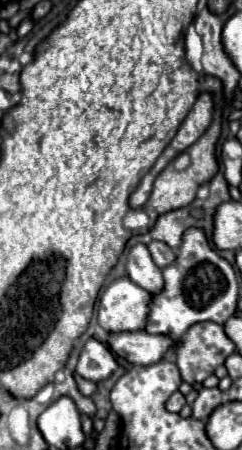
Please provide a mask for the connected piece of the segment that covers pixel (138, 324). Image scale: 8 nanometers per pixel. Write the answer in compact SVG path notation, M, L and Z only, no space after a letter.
M121 276L117 280L113 280L101 300L99 300L99 324L107 330L107 332L121 332L121 330L143 330L145 328L145 314L149 314L149 292L143 290L141 286L137 286L135 282L131 282L129 276Z

